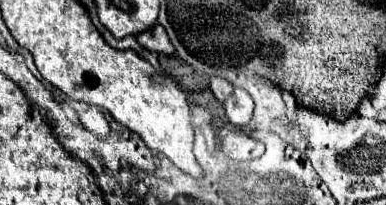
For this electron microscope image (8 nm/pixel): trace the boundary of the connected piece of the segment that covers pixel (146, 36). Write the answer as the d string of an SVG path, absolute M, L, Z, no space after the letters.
M155 23L151 29L139 33L137 41L139 41L139 45L143 45L149 51L167 53L167 55L171 55L175 51L173 45L171 45L171 41L169 41L169 37L167 37L167 33L165 33L165 29L159 23Z

